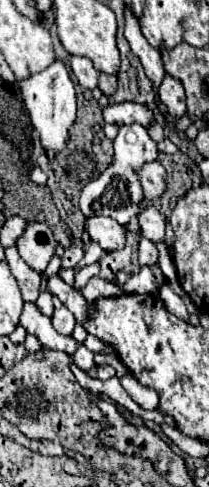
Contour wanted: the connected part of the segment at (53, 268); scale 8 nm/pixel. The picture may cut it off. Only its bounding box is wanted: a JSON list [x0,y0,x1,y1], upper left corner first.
[41,255,61,291]

